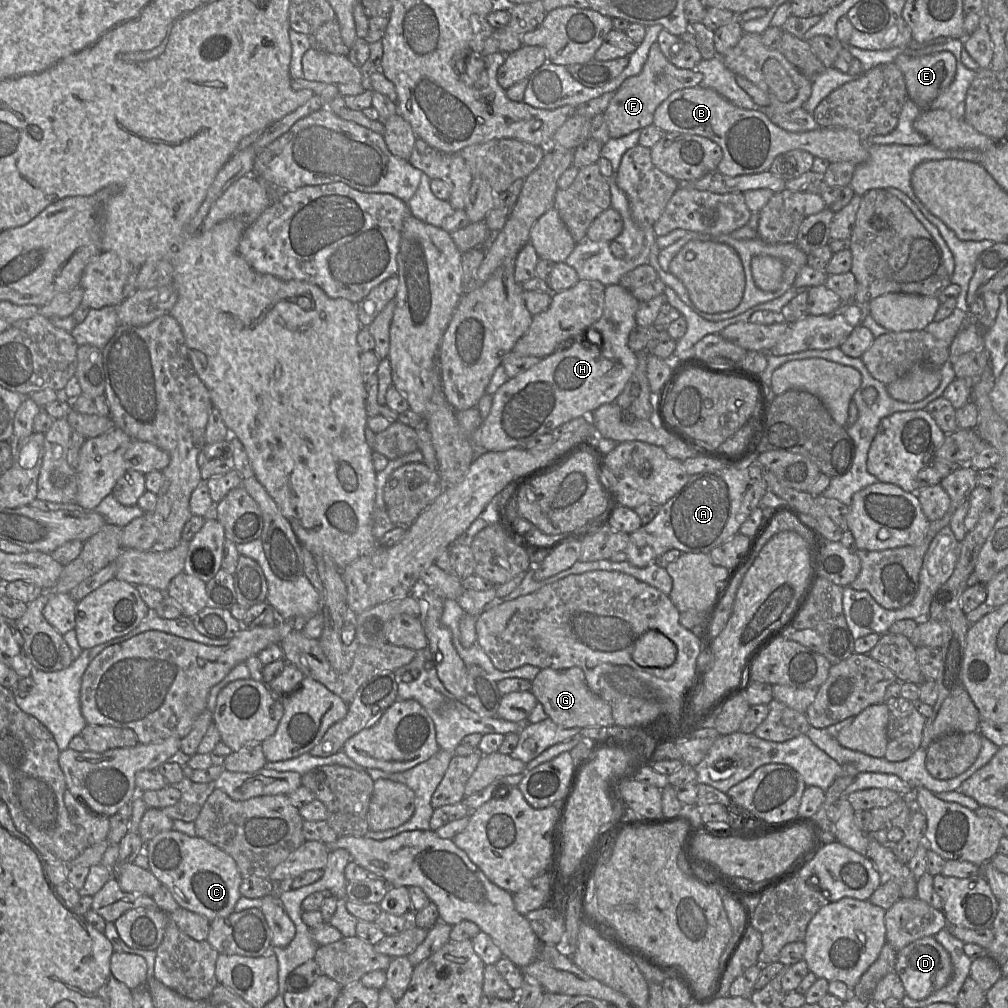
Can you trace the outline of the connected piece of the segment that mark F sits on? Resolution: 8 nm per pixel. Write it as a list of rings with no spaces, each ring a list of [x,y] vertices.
[[[654,43],[648,53],[641,72],[627,78],[614,92],[609,105],[603,112],[610,138],[625,136],[634,130],[653,125],[656,108],[673,92],[684,88],[699,86],[703,74],[695,69],[678,68],[670,63]]]

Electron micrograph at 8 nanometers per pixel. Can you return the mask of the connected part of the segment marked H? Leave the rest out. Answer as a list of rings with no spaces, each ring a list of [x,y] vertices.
[[[619,284],[605,286],[603,315],[591,326],[592,337],[584,336],[580,340],[570,341],[530,369],[501,385],[492,395],[488,416],[469,438],[475,449],[500,452],[512,448],[526,448],[537,436],[551,433],[572,419],[591,415],[601,405],[614,402],[637,367],[637,353],[628,346],[628,337],[637,325],[635,314],[638,305],[639,301],[630,290]]]

